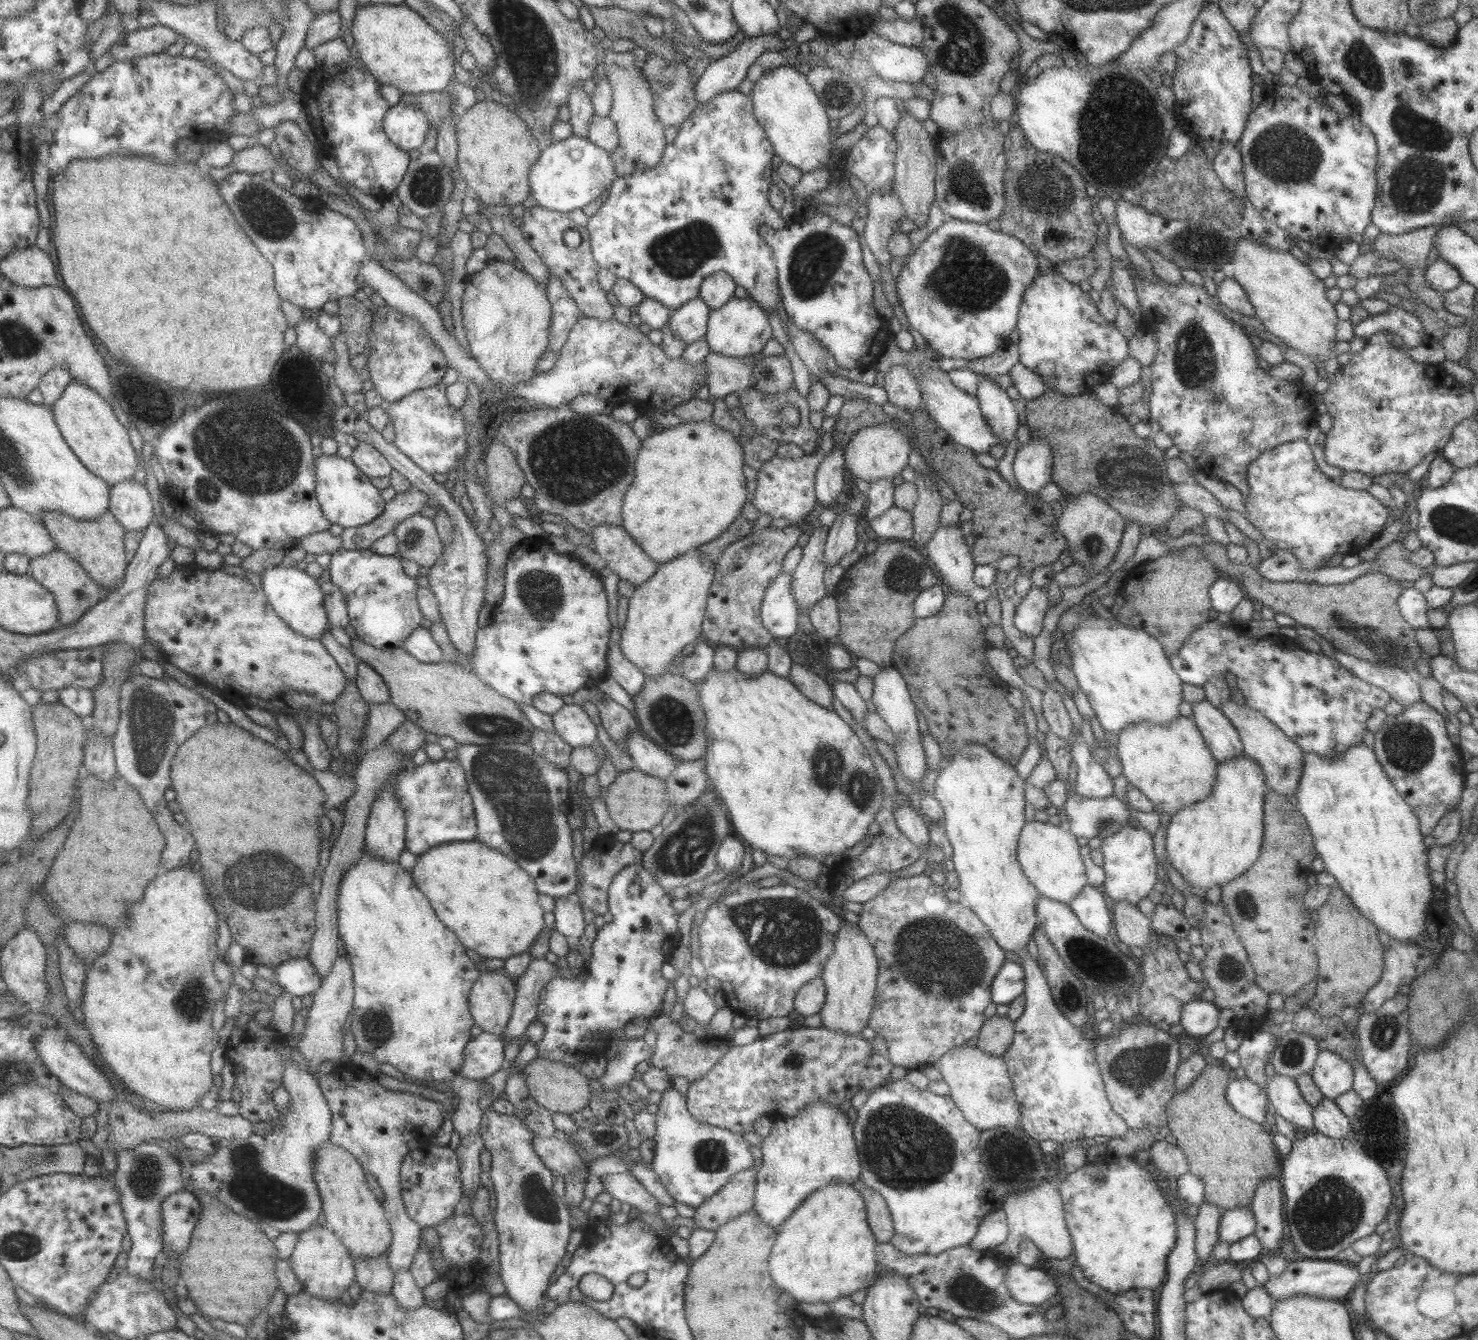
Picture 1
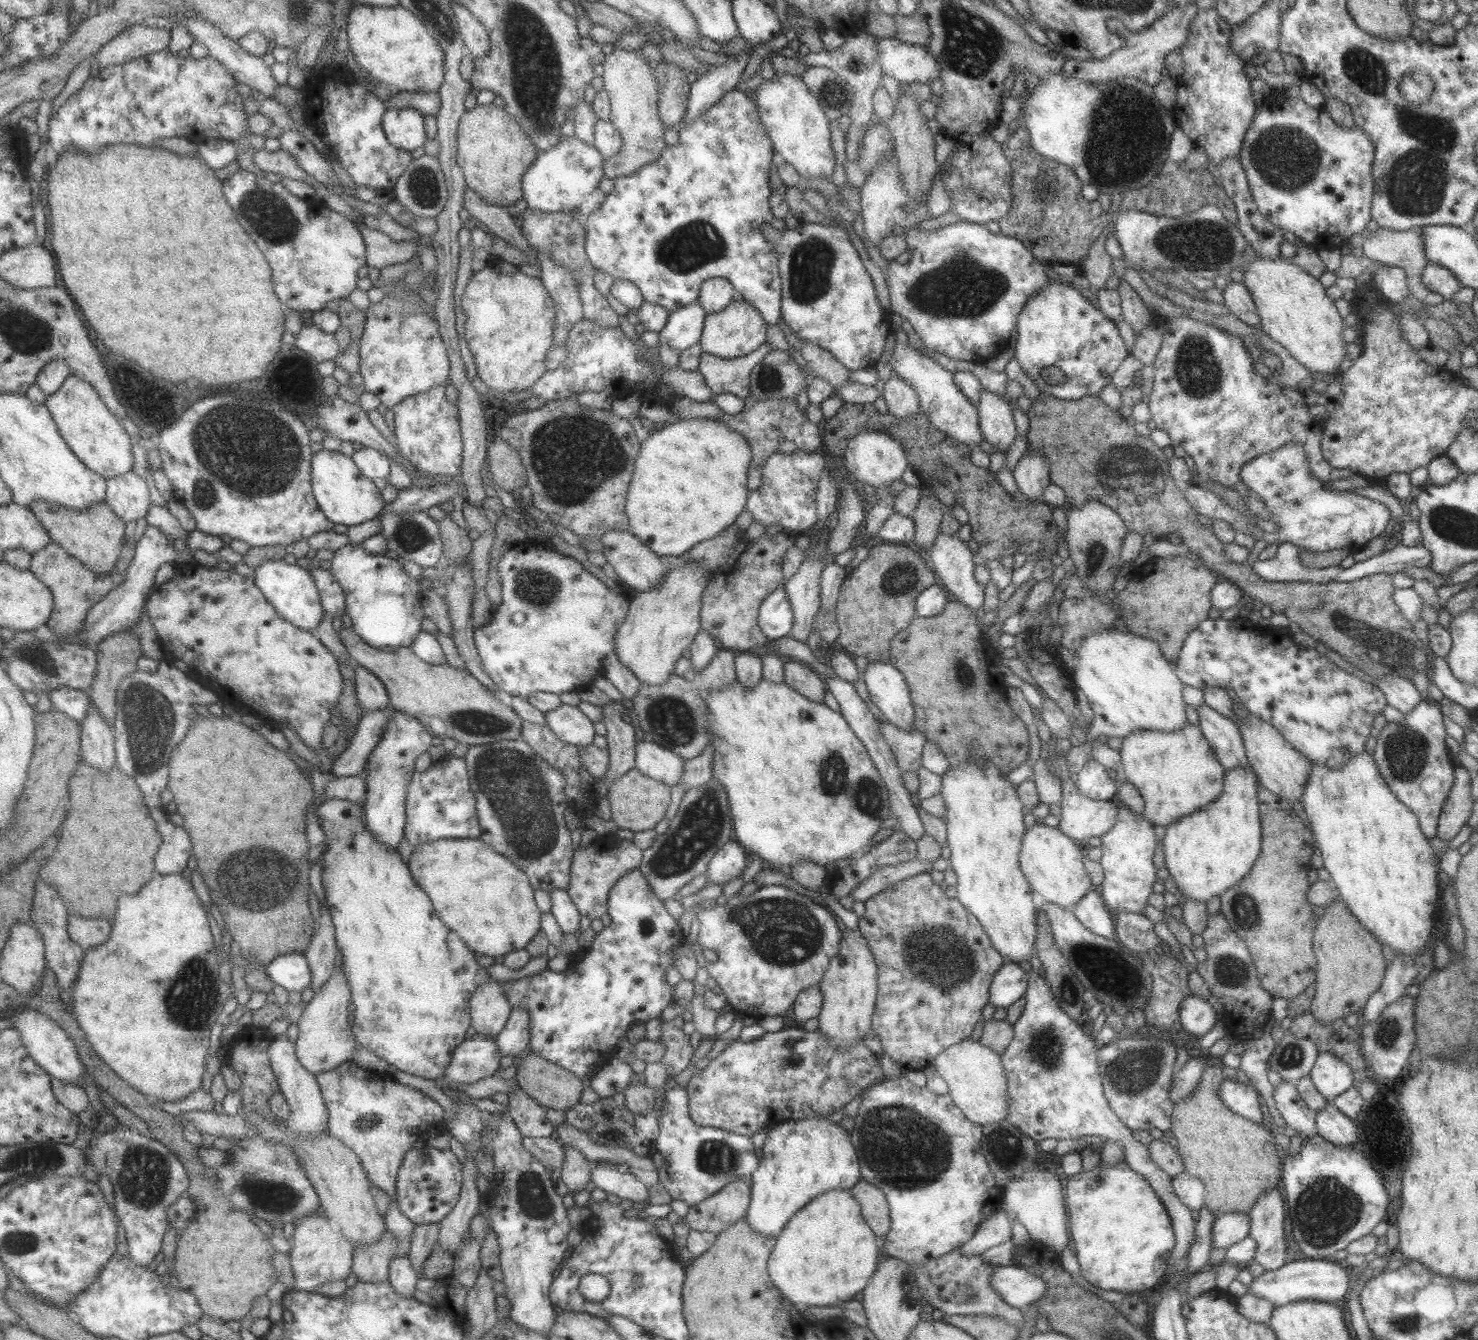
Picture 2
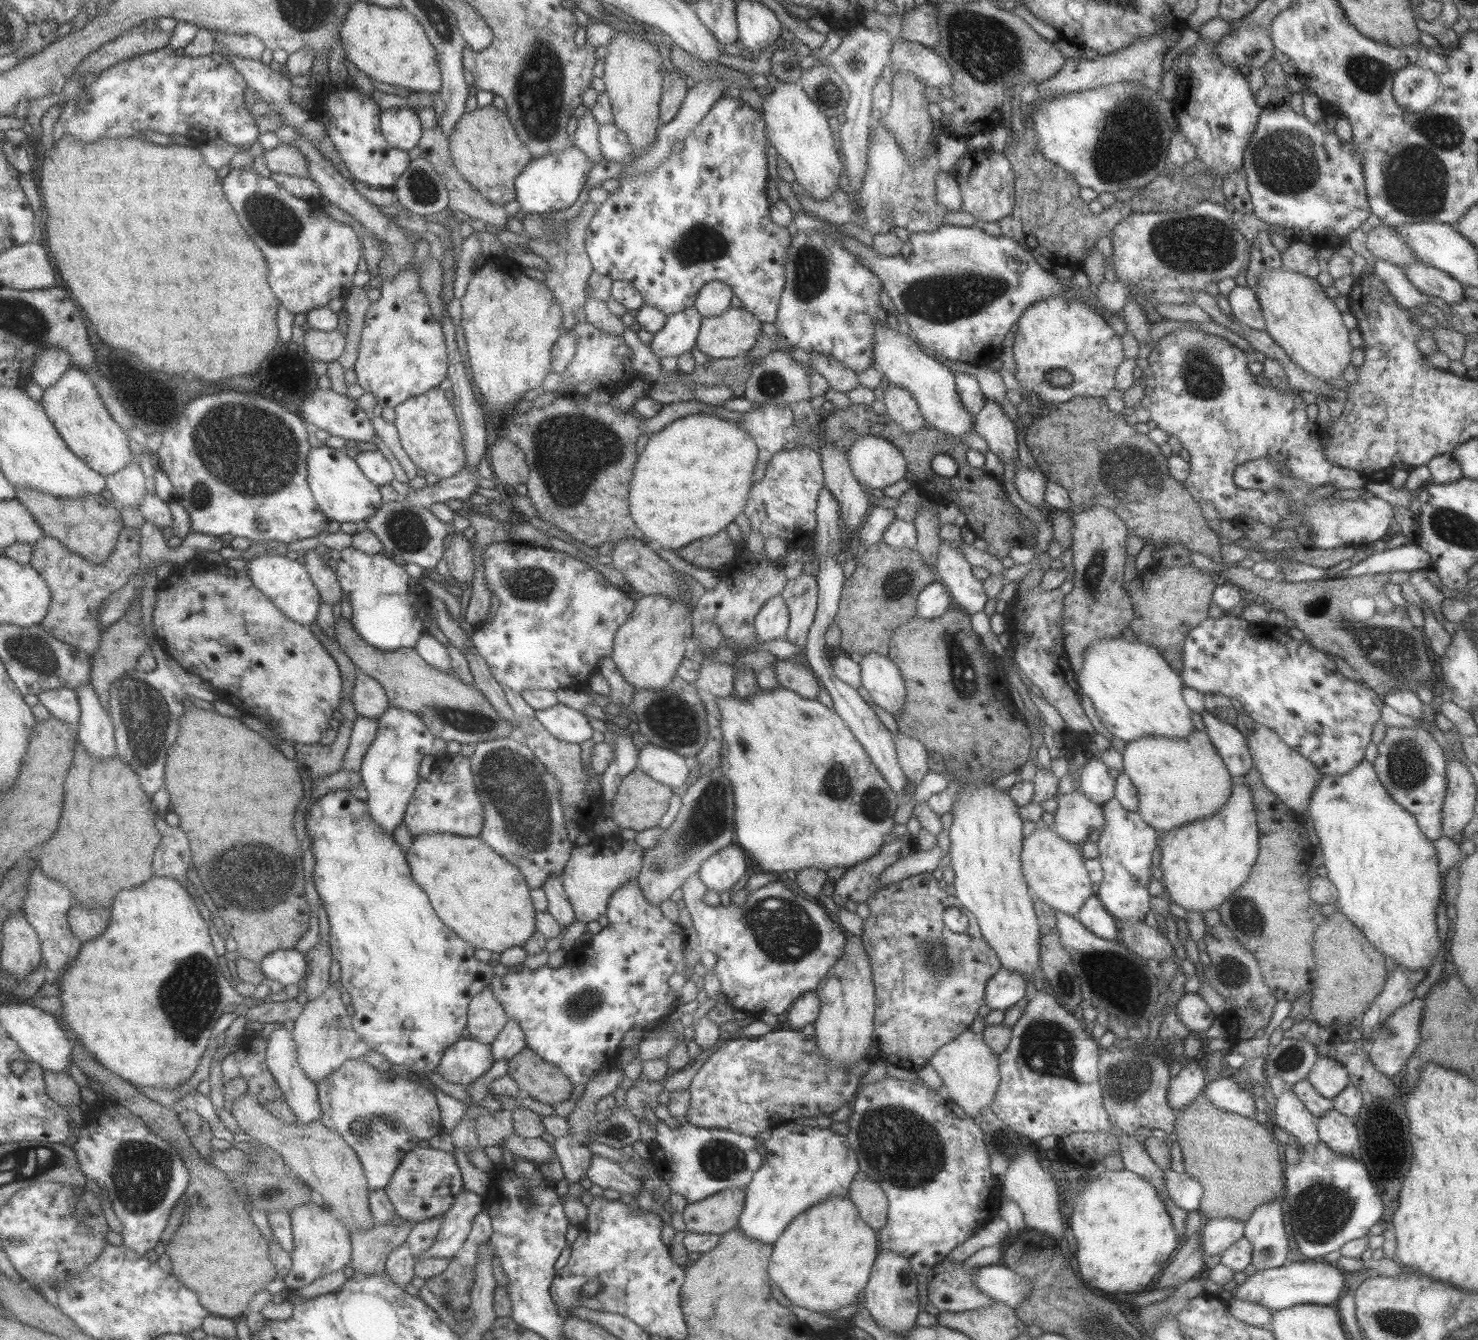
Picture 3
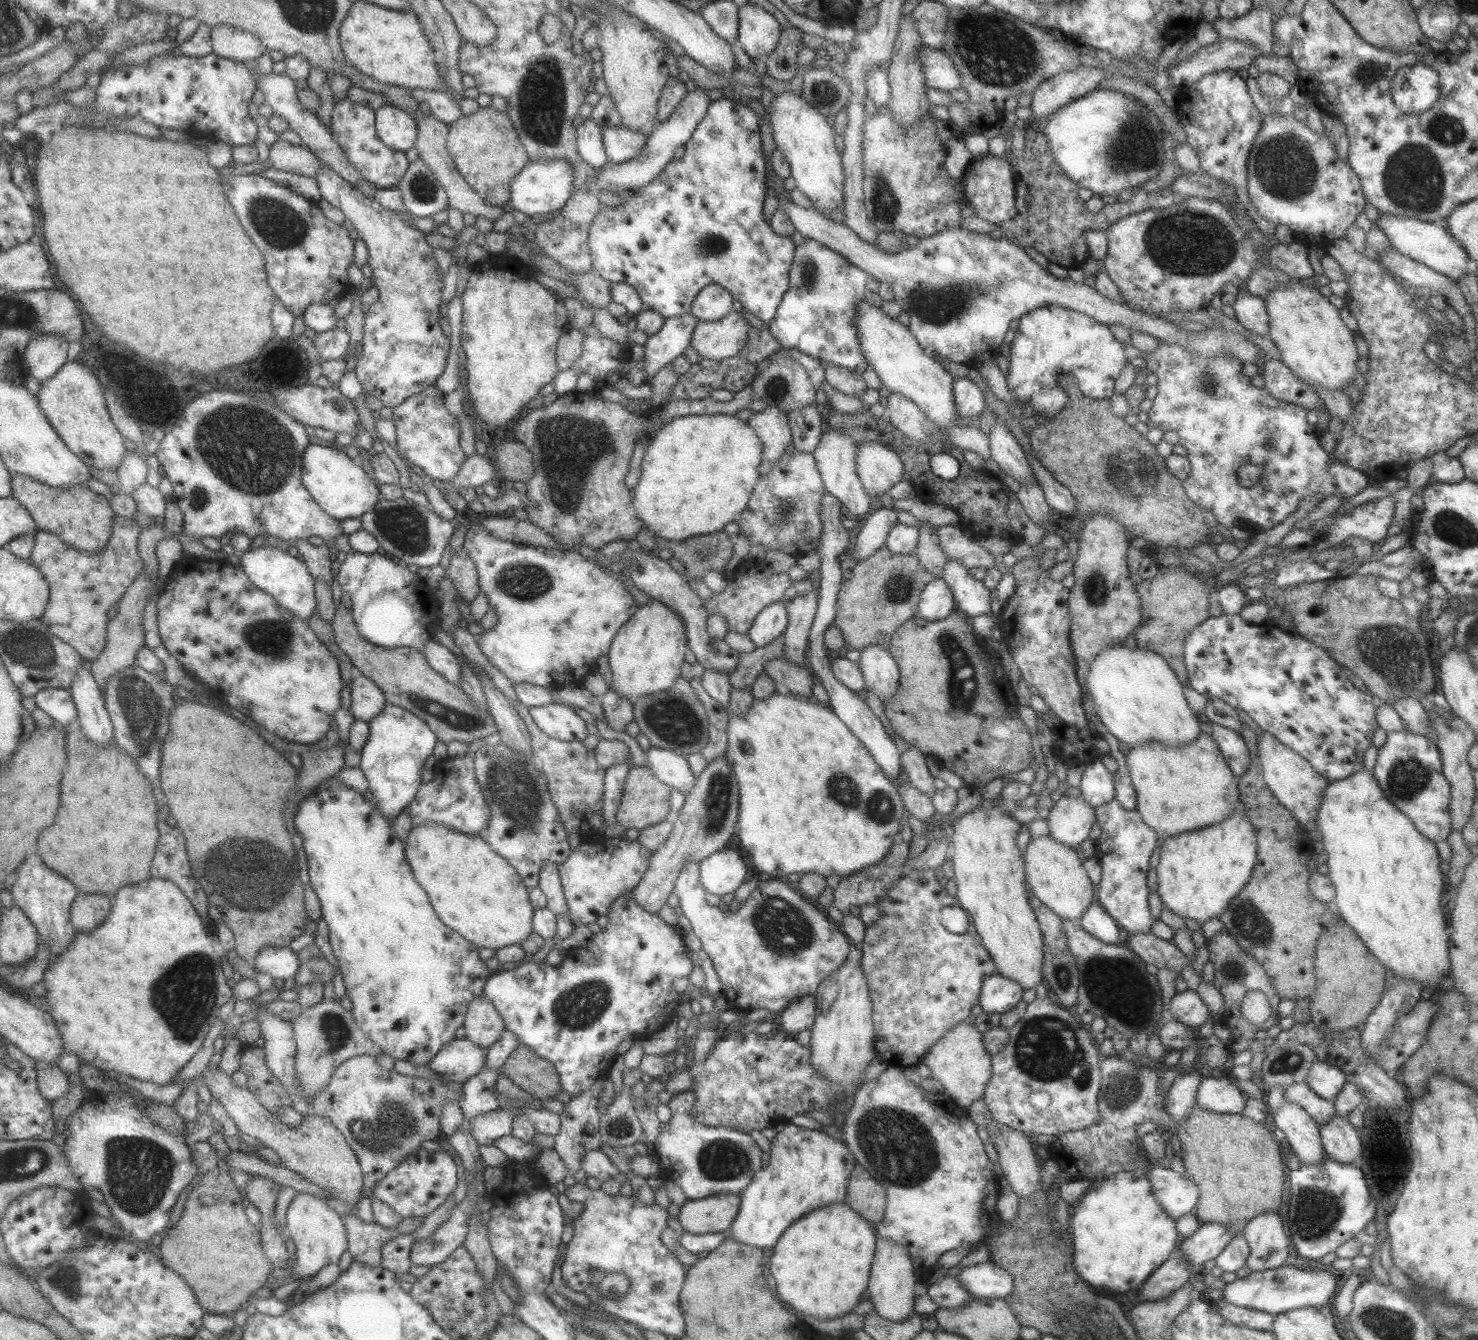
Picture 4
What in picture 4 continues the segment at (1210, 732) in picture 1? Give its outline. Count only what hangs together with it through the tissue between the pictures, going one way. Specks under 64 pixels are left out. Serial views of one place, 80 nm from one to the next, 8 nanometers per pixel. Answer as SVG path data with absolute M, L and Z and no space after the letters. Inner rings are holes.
M1215 723L1209 724L1211 724L1211 736L1217 745L1218 752L1222 754L1229 770L1236 777L1240 777L1250 763L1249 750L1242 736Z

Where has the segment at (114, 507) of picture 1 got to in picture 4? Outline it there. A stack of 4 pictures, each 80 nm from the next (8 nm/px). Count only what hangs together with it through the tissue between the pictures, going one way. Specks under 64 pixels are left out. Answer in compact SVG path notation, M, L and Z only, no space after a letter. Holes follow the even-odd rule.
M132 448L129 454L125 454L125 460L120 463L117 470L119 482L115 491L132 496L132 492L139 488L139 485L147 482L149 466L140 451Z

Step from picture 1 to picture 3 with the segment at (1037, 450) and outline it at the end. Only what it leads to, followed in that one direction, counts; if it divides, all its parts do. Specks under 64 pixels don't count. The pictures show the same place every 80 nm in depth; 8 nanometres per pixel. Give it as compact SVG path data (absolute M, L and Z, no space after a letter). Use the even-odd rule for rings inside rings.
M1020 465L1014 477L1014 487L1027 504L1031 504L1040 510L1047 508L1044 501L1047 478L1039 469L1028 469Z

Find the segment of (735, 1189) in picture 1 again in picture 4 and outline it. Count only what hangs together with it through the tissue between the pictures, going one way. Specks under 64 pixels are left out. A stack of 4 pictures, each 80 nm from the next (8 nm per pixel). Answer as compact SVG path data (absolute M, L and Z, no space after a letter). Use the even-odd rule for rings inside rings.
M720 1193L701 1200L685 1200L679 1209L677 1220L685 1233L723 1233L730 1228L739 1204L739 1194L730 1193Z

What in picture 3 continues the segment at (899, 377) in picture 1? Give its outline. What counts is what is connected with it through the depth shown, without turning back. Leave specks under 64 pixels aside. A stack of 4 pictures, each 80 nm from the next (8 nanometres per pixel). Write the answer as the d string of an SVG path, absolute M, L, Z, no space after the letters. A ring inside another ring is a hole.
M888 384L884 390L886 414L905 432L917 432L924 425L914 398L904 388Z

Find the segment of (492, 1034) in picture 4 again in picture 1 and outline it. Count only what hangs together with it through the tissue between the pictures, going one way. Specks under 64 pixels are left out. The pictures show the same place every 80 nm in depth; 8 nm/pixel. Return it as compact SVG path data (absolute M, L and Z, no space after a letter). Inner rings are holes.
M482 969L480 977L473 981L468 996L470 1015L474 1020L475 1026L478 1026L482 1032L501 1035L509 1020L515 995L515 980L512 977L494 972L486 973Z

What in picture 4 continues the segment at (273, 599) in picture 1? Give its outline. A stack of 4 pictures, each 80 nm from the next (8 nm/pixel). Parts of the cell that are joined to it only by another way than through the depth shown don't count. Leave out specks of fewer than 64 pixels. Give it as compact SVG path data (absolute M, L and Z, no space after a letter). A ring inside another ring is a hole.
M276 546L249 548L238 556L240 569L258 589L272 596L279 606L290 610L296 617L307 620L311 616L316 607L314 578L303 561Z

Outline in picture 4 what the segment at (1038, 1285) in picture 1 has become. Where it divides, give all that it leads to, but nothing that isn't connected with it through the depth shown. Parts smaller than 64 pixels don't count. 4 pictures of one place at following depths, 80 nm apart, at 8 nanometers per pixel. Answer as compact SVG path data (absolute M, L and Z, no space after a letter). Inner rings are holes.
M989 1262L969 1264L956 1276L967 1294L975 1298L1002 1299L1011 1292L1013 1278L1007 1271Z

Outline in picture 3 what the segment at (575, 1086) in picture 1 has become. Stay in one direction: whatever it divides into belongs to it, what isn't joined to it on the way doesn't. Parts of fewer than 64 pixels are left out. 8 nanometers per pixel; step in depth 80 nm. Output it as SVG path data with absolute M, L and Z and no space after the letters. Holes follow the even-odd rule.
M527 1047L508 1058L506 1063L506 1074L518 1086L521 1095L552 1105L567 1099L571 1093L569 1079Z

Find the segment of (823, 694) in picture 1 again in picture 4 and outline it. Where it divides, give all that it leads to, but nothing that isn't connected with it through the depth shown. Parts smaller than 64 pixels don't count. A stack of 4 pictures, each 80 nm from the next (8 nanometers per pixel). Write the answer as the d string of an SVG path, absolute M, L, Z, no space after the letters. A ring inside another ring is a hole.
M784 659L767 660L762 673L789 694L802 697L812 695L811 686L816 679L806 666L797 667Z

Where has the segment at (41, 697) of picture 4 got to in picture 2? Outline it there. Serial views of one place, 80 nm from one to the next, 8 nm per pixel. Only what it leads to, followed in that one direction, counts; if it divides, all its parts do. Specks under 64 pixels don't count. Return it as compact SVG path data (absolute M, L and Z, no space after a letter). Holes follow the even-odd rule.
M61 687L48 695L52 709L69 715L71 719L76 719L79 723L87 718L87 714L91 710L90 706L93 704L90 694L78 689Z

